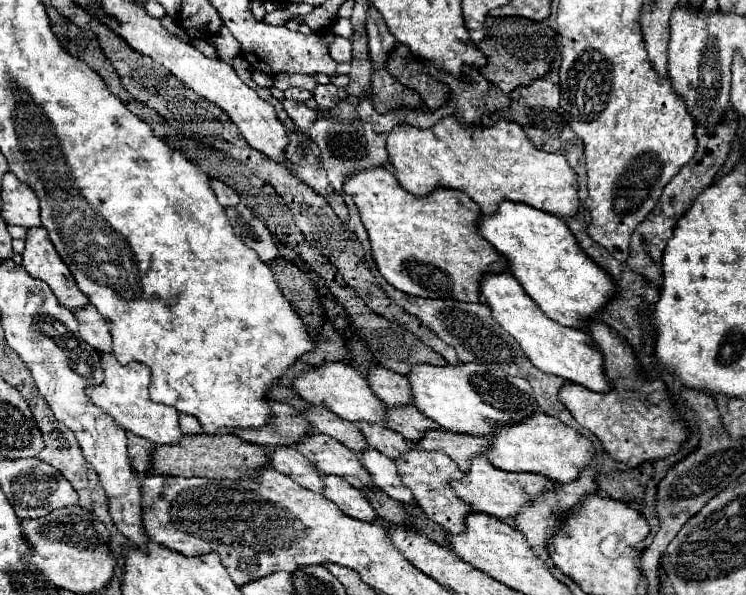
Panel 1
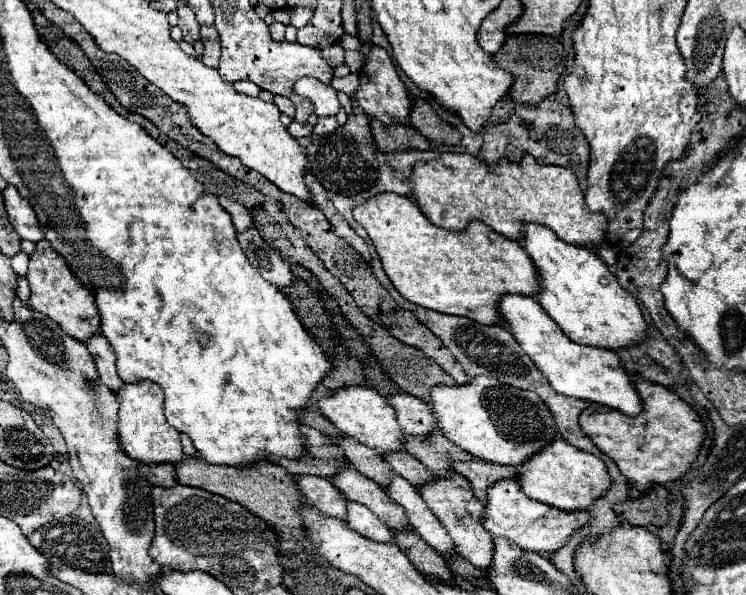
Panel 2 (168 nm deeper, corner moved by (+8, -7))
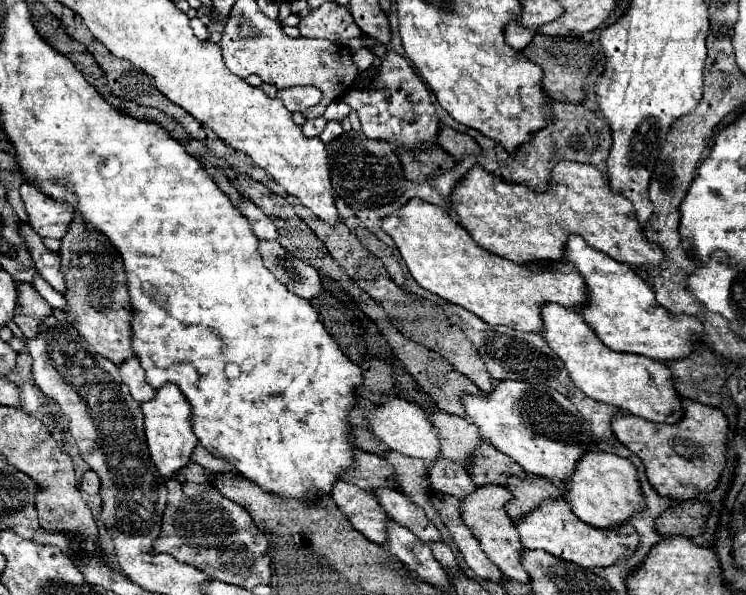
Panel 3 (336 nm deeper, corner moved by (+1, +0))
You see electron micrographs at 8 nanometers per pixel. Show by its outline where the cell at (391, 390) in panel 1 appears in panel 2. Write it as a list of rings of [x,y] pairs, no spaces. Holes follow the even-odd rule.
[[[393,394],[387,398],[389,404],[397,412],[399,426],[403,426],[405,434],[413,436],[431,436],[437,430],[435,414],[429,404],[411,396],[411,394]]]

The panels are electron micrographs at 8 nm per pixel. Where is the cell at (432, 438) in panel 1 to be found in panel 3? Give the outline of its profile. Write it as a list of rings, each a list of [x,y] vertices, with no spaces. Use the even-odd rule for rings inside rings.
[[[526,475],[506,477],[506,489],[512,493],[512,499],[506,503],[506,513],[516,519],[522,515],[522,511],[528,511],[530,507],[536,507],[546,497],[560,497],[564,495],[564,483],[550,481],[546,477],[538,475]]]

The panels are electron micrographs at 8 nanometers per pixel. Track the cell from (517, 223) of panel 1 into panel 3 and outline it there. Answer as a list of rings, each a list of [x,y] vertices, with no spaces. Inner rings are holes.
[[[570,235],[566,239],[564,261],[580,271],[586,285],[586,303],[576,311],[606,347],[612,351],[648,355],[656,361],[680,359],[694,351],[694,343],[702,333],[698,319],[688,315],[672,317],[662,305],[656,305],[652,287],[646,285],[646,281],[630,265],[618,263],[588,247],[578,235]]]

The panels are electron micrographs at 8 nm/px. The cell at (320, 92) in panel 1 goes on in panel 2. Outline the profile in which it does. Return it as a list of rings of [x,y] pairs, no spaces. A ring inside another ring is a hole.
[[[327,116],[327,118],[319,118],[319,122],[313,128],[313,134],[327,134],[333,130],[337,130],[337,120],[333,116]]]

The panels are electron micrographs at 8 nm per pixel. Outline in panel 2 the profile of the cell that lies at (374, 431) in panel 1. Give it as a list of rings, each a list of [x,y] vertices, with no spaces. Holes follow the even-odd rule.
[[[391,452],[385,454],[385,460],[393,466],[393,470],[403,476],[405,480],[409,480],[413,486],[423,486],[435,480],[435,474],[431,474],[415,456],[411,456],[409,452]]]

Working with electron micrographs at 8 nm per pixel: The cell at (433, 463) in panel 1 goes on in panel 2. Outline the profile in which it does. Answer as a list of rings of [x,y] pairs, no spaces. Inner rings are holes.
[[[455,472],[455,474],[451,474],[451,478],[439,478],[437,482],[431,482],[427,486],[419,488],[419,494],[423,496],[423,500],[427,502],[431,512],[443,522],[443,526],[447,528],[447,534],[455,540],[459,556],[467,558],[473,566],[477,566],[481,570],[489,570],[495,544],[493,544],[491,534],[487,534],[487,530],[483,530],[483,524],[481,524],[483,504],[475,498],[471,484],[467,484],[467,478],[463,478],[461,474]]]

